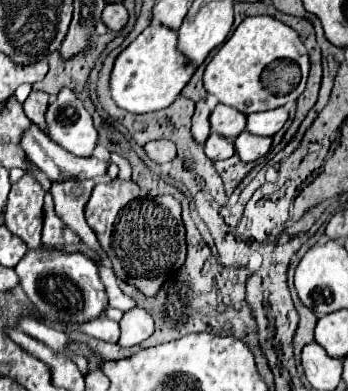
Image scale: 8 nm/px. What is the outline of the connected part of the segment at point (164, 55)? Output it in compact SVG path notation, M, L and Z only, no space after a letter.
M151 22L117 58L109 74L109 90L113 102L133 114L157 112L167 108L189 82L195 68L177 52L177 32Z

